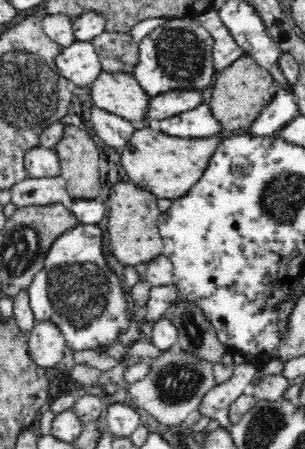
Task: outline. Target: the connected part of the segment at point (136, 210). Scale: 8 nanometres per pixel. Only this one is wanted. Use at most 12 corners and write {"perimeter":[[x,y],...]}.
{"perimeter":[[130,182],[108,194],[106,248],[124,267],[158,256],[158,202]]}

